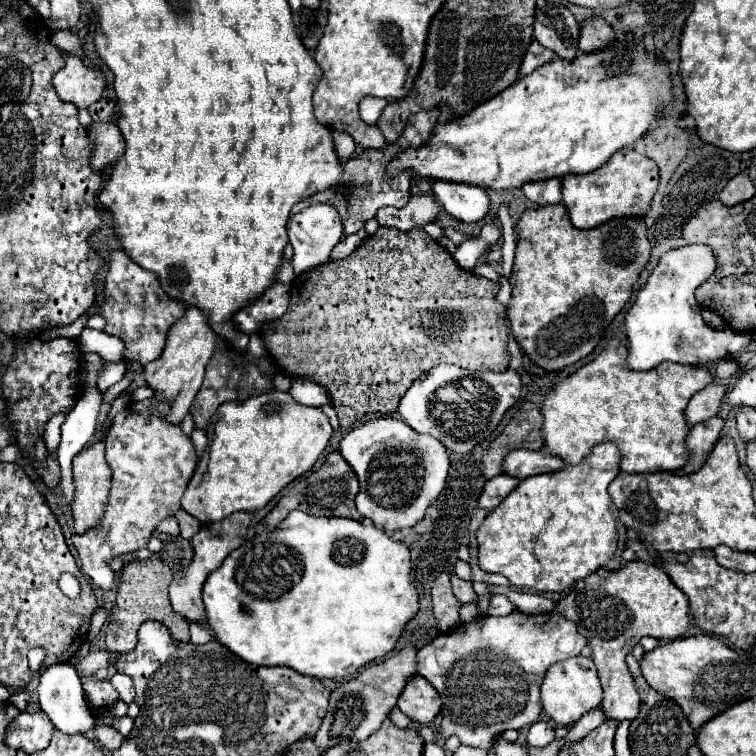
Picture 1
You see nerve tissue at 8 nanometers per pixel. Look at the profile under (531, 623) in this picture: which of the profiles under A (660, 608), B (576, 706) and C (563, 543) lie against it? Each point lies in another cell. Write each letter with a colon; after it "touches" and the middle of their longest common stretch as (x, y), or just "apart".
A: touches (575, 625)
B: touches (545, 674)
C: apart

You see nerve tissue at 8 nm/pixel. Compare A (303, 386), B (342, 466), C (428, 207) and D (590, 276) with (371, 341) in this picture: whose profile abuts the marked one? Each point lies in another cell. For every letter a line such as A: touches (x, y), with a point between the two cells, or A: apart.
A: touches (317, 383)
B: apart
C: touches (400, 229)
D: touches (507, 320)

